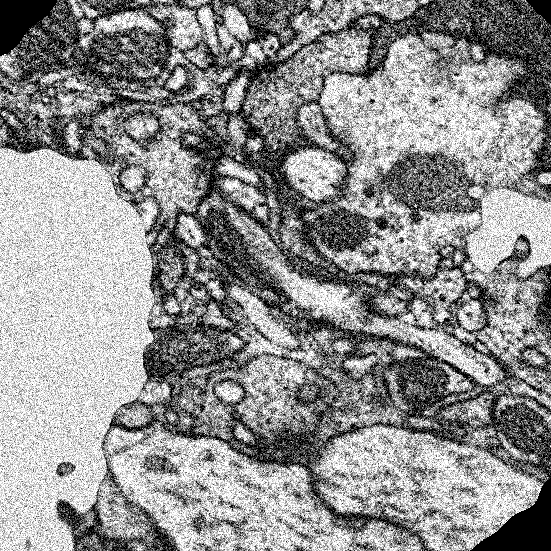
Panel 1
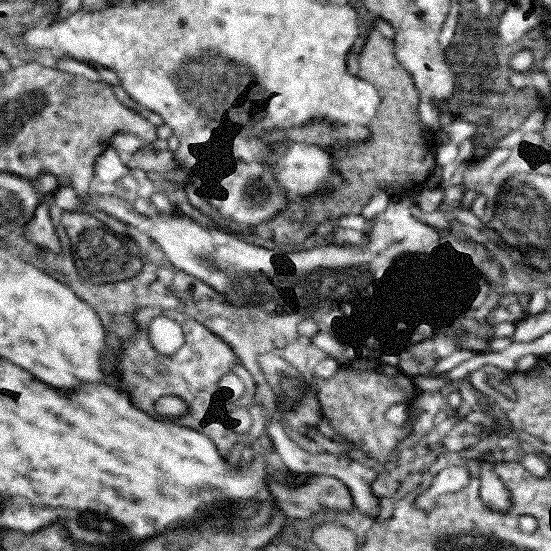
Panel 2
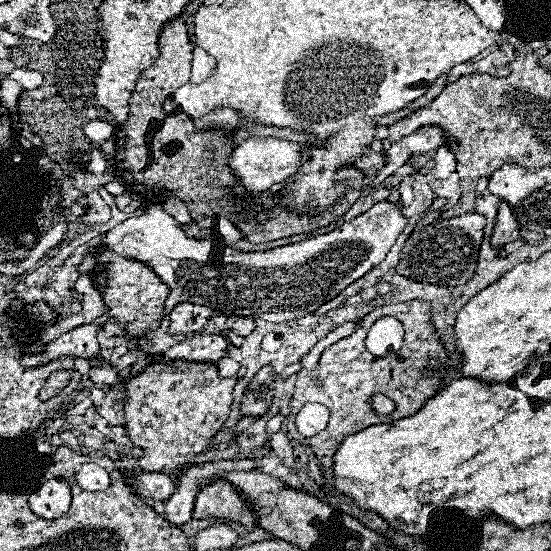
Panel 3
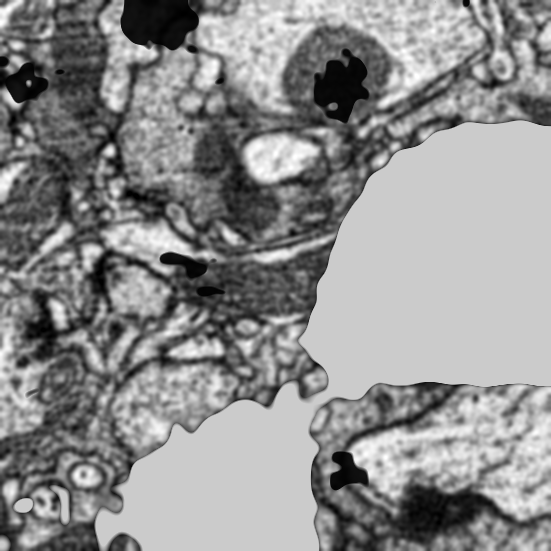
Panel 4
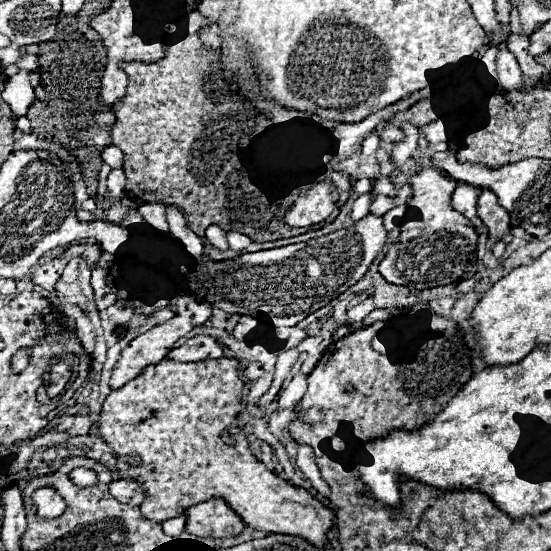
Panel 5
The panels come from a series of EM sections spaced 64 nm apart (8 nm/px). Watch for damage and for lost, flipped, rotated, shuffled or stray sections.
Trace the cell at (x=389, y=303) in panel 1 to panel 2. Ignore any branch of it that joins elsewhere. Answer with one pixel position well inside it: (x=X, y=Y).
(x=159, y=202)

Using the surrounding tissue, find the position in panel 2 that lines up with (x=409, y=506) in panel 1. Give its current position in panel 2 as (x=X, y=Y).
(x=17, y=344)

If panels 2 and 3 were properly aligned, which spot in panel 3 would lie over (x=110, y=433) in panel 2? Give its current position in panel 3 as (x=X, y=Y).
(x=440, y=433)

